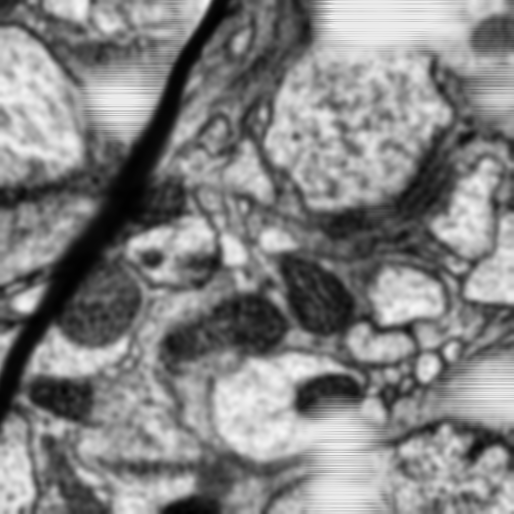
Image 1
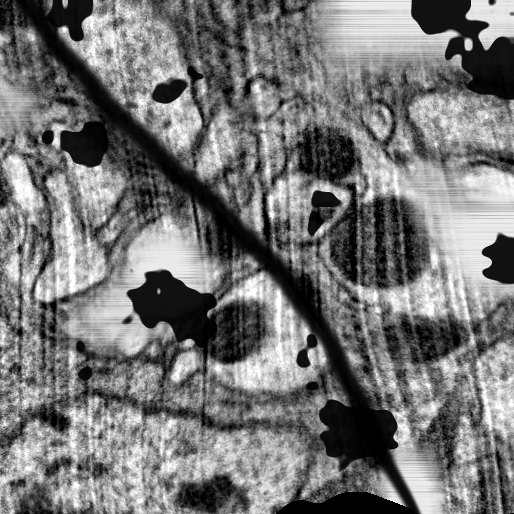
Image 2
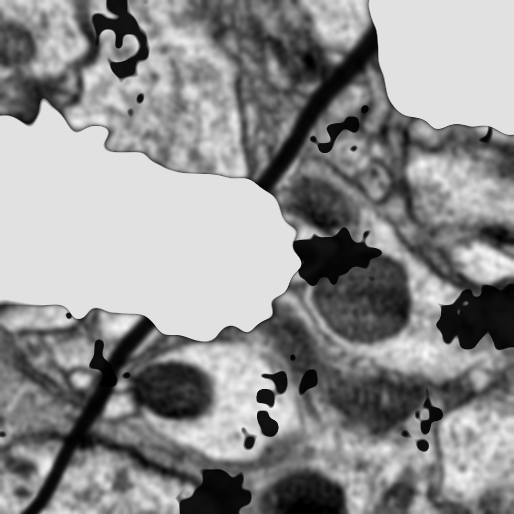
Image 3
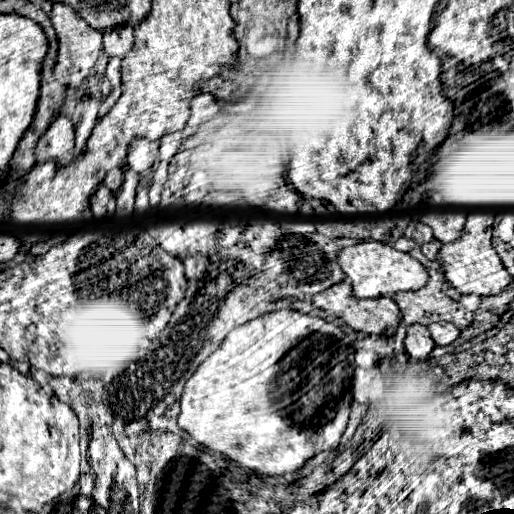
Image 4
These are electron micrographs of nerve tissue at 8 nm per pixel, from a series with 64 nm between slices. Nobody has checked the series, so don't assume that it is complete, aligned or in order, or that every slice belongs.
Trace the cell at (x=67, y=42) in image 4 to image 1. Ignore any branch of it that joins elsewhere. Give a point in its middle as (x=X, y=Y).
(x=65, y=3)

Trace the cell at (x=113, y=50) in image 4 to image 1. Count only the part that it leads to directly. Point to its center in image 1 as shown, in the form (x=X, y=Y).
(x=107, y=18)

